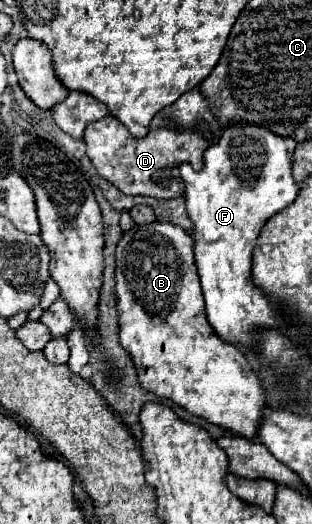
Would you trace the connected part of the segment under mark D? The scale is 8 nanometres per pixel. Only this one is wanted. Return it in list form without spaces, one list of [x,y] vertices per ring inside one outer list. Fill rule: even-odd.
[[[198,88],[182,94],[168,108],[168,118],[174,120],[174,126],[160,130],[150,128],[146,138],[130,136],[128,128],[114,116],[106,116],[100,122],[88,124],[84,142],[98,174],[128,196],[152,196],[164,200],[184,196],[180,164],[190,164],[194,170],[202,168],[204,150],[218,142],[222,126],[210,110],[210,102],[200,94]]]

